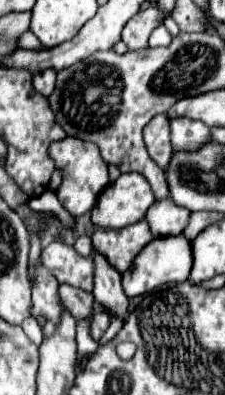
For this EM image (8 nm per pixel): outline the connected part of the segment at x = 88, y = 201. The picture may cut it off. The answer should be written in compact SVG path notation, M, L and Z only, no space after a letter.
M66 137L66 139L58 141L58 143L52 143L50 155L56 161L56 167L64 171L64 181L62 181L60 189L56 191L60 203L74 217L88 213L94 207L94 203L98 201L100 193L110 183L110 179L108 179L108 165L106 165L106 161L102 161L102 155L98 153L98 147L94 143L82 141L78 137Z

